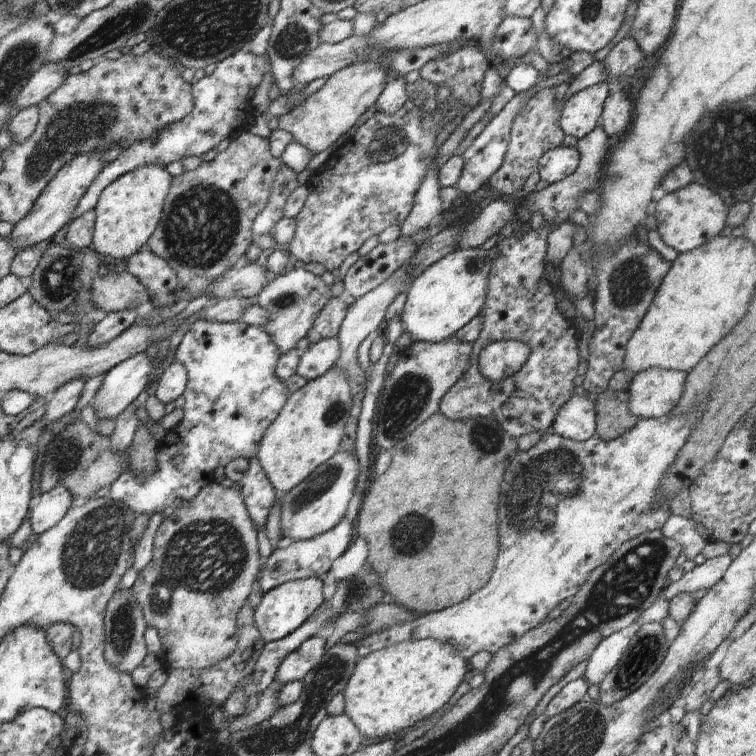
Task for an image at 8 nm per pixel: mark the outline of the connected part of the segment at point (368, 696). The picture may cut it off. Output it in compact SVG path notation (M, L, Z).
M420 639L393 644L357 661L342 692L344 713L365 737L401 736L406 728L446 706L468 669L468 661L444 642Z

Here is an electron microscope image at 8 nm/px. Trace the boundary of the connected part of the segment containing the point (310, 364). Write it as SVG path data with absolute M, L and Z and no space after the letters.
M337 336L319 340L302 351L295 374L308 381L314 380L335 366L340 358L340 352L342 350Z

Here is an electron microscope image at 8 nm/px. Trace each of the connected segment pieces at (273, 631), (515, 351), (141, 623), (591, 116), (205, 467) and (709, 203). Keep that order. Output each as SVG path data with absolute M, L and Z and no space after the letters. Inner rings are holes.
M310 577L288 581L262 595L255 610L254 618L259 635L265 643L277 641L294 632L324 602L324 583L319 578Z
M516 340L488 344L479 354L479 371L490 382L502 382L526 364L530 348Z
M131 589L115 592L114 596L108 601L106 612L104 615L105 622L105 650L104 658L120 670L122 674L132 674L134 668L138 668L142 664L147 655L145 642L145 630L147 624L142 614L140 604L136 602L136 596L132 594Z
M604 81L570 96L563 104L559 116L563 133L579 139L590 134L598 126L608 92L608 82Z
M199 319L191 324L174 353L176 362L186 367L188 382L184 391L184 418L172 427L158 442L156 449L156 472L150 476L136 476L130 467L126 468L118 480L111 484L108 497L124 503L133 514L152 516L164 512L176 500L192 500L200 488L215 481L214 472L226 466L234 458L246 458L258 454L258 446L266 429L276 420L288 400L290 391L276 376L280 352L272 342L272 336L262 327L252 326L243 321L231 323L212 322Z
M695 181L688 186L671 193L659 194L652 210L655 213L657 230L662 242L674 248L678 254L690 252L704 246L709 240L716 238L726 224L728 207L722 197L710 188L702 186Z

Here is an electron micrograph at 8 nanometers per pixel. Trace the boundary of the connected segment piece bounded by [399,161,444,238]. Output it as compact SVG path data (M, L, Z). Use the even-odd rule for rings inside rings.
M436 161L424 176L418 192L414 197L414 206L406 220L399 226L400 237L410 238L416 232L428 228L443 213L443 203L438 196L441 189L438 180L439 170L436 170Z

